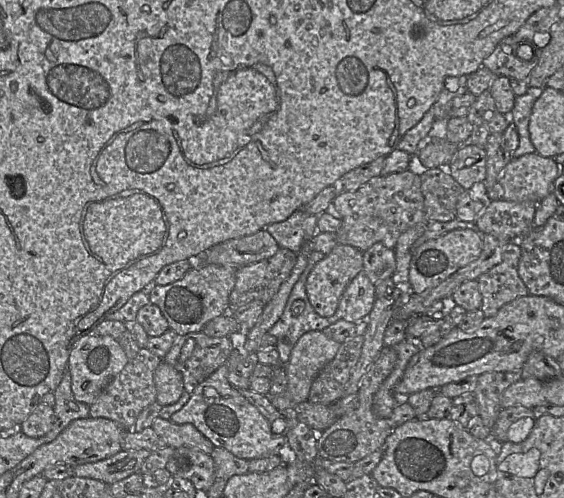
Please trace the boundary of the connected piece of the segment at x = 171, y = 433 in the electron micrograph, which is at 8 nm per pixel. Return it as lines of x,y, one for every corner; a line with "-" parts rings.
158,416
152,424
155,433
175,450
181,447
199,449
211,455
214,445
194,425
190,423
175,424

